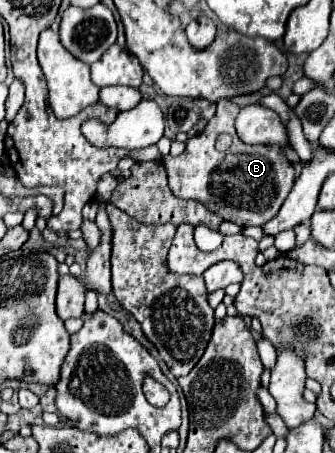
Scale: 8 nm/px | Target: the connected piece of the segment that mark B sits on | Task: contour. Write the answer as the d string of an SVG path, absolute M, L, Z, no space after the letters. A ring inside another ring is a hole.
M220 99L214 119L208 121L204 131L188 139L182 155L166 155L164 167L168 171L170 191L180 199L194 199L206 205L212 213L220 215L224 221L232 221L240 227L264 225L284 203L286 195L294 185L294 167L278 147L268 145L246 145L238 139L234 121L238 115L238 105L230 99ZM220 133L232 135L232 147L224 153L214 149L216 137Z

